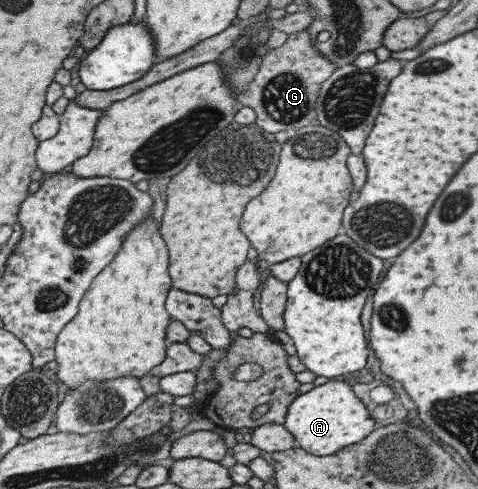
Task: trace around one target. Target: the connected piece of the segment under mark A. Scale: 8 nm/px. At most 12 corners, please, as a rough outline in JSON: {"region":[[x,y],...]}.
{"region":[[348,383],[299,395],[283,426],[327,456],[362,441],[375,420]]}

